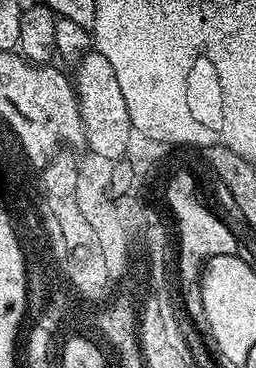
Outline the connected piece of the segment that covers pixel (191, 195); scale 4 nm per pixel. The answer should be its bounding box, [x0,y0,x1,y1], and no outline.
[164,171,237,325]

